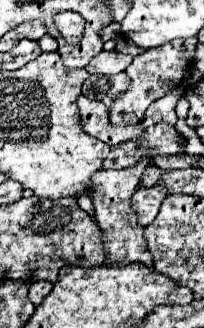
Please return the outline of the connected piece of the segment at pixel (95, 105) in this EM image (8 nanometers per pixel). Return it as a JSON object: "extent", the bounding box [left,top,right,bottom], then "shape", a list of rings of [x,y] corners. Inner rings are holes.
{"extent":[77,97,143,145],"shape":[[[87,97],[77,99],[79,111],[81,111],[81,123],[85,133],[105,141],[107,145],[117,145],[121,141],[131,141],[143,133],[143,125],[131,125],[131,127],[117,127],[109,121],[105,105],[99,105],[99,101],[91,101]]]}

